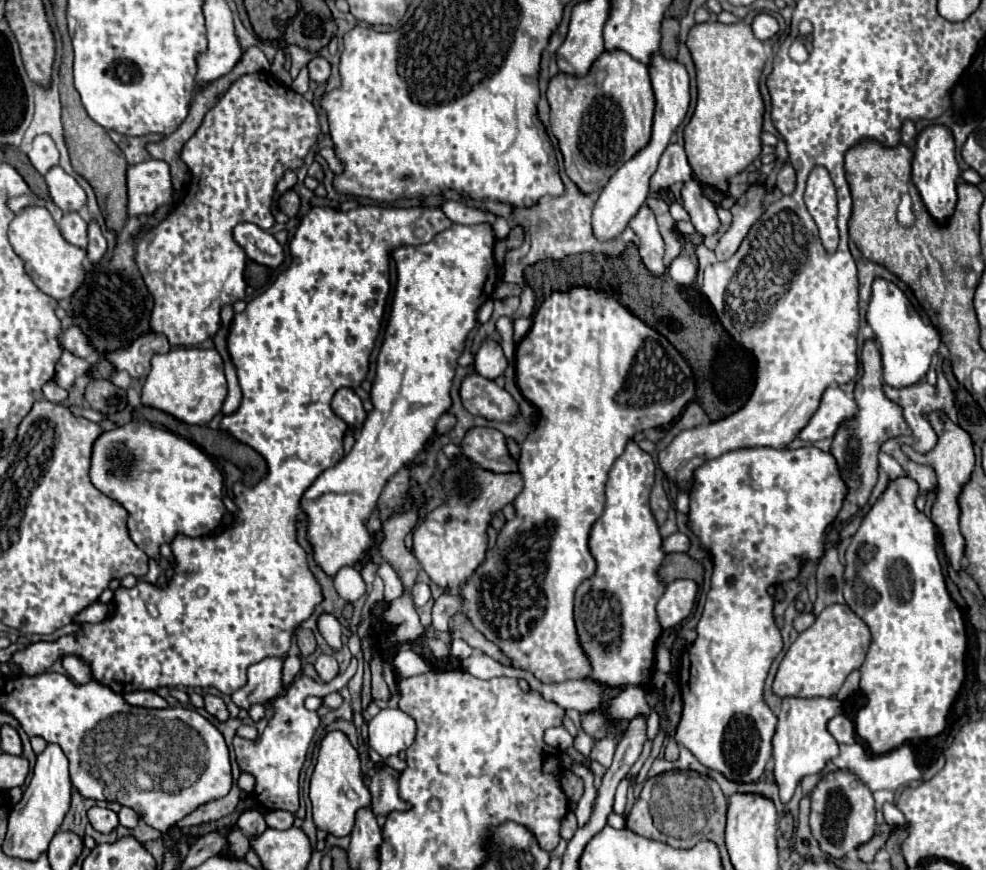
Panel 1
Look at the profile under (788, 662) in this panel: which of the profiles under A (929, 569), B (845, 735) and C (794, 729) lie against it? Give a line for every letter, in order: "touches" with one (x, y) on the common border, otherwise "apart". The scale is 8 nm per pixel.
A: touches (868, 630)
B: apart
C: touches (809, 697)

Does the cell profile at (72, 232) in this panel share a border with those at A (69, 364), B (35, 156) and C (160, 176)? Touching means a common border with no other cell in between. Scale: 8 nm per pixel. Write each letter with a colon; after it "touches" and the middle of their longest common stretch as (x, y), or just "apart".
A: apart
B: apart
C: apart

